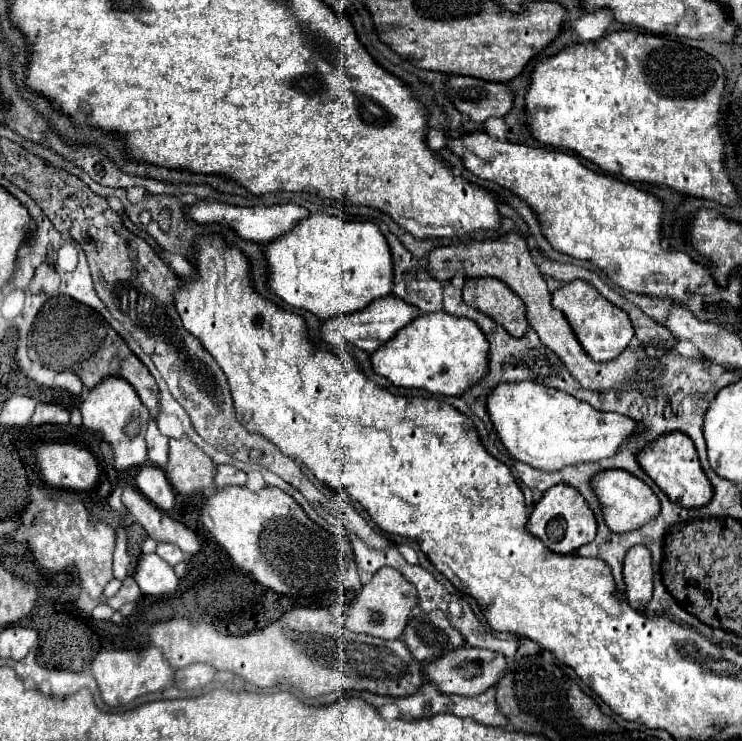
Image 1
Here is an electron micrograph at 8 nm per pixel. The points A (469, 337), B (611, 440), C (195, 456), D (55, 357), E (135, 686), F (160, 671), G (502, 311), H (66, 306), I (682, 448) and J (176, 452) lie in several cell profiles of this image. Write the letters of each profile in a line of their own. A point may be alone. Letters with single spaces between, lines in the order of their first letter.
A
B
C J
D H
E F
G
I

